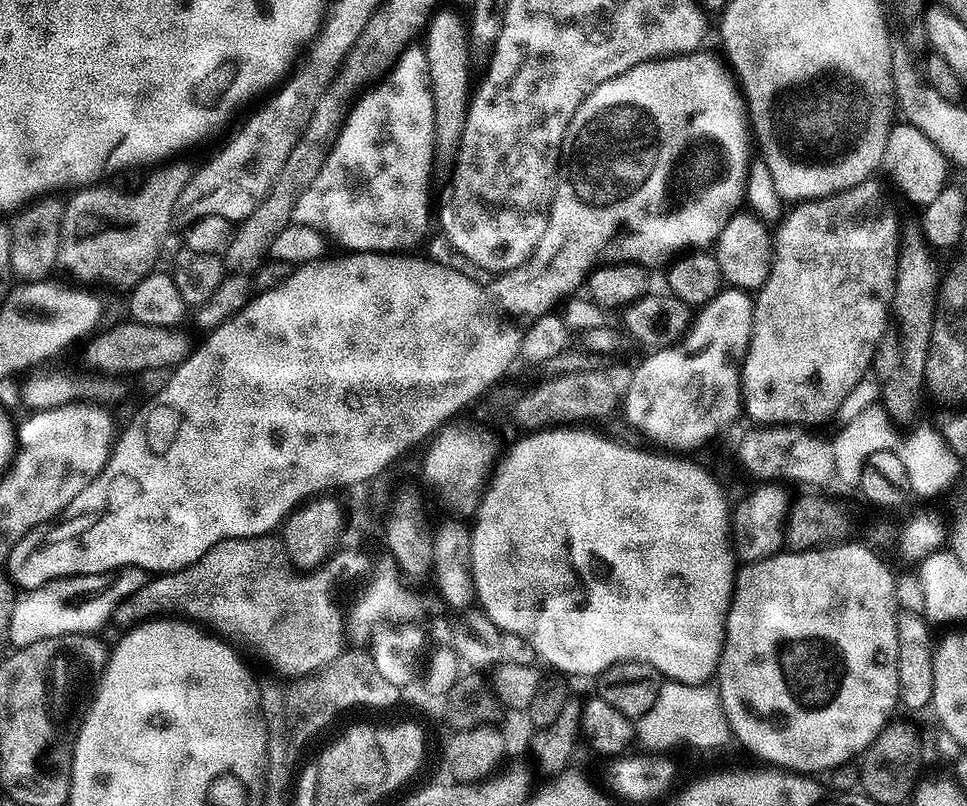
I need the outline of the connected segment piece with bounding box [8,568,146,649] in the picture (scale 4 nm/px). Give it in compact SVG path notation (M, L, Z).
M121 568L97 576L64 576L41 588L27 589L17 595L8 627L8 644L18 649L43 640L59 641L69 636L99 633L99 628L113 619L118 605L130 598L130 594L142 590L145 579L142 568Z

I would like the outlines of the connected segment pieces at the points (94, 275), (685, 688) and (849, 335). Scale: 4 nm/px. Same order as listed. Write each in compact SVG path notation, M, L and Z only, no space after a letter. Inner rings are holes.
M159 167L156 173L141 186L137 192L127 196L124 192L115 192L112 186L93 186L76 190L67 197L64 204L64 216L60 220L60 241L56 263L60 268L73 272L80 280L85 280L85 285L105 284L108 288L124 288L130 290L142 278L146 278L156 267L156 259L160 256L160 239L164 231L174 220L176 199L188 185L190 176L180 168Z
M675 682L661 683L658 702L646 715L639 717L638 732L644 735L648 744L656 748L676 748L679 744L689 744L692 748L720 748L727 740L730 740L728 719L724 713L724 707L720 701L719 691L707 683L702 684L678 684Z
M876 178L864 180L858 186L848 188L844 192L836 192L822 200L800 202L796 208L787 213L786 219L774 232L774 255L772 269L766 282L758 289L752 306L752 333L750 342L742 356L740 370L740 394L742 397L742 412L749 416L756 426L799 426L801 429L811 429L811 424L824 424L844 404L844 399L860 384L860 379L868 372L872 364L872 355L884 336L884 327L890 324L890 304L885 294L891 293L894 287L896 271L896 254L898 251L899 222L896 222L896 212L888 205L884 192Z

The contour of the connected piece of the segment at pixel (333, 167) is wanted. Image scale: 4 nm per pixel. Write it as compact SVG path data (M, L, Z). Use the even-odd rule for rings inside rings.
M409 46L401 54L400 58L391 67L390 71L379 81L380 85L369 87L353 103L348 117L344 119L344 124L340 128L340 133L336 139L336 144L329 152L322 170L318 170L318 178L310 182L308 189L298 198L298 202L292 211L292 219L302 226L313 228L320 233L325 241L333 240L337 244L337 249L349 252L382 252L385 254L404 254L423 238L428 226L428 196L426 190L432 172L434 173L434 155L436 152L436 135L434 134L434 102L432 101L432 90L430 81L426 75L428 70L428 60L424 56L424 49L420 46Z

